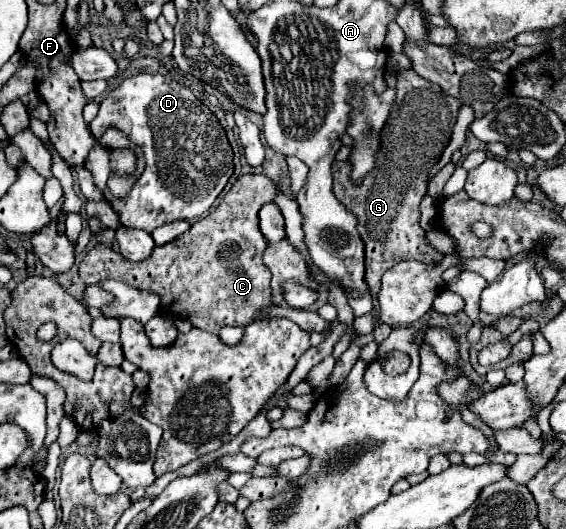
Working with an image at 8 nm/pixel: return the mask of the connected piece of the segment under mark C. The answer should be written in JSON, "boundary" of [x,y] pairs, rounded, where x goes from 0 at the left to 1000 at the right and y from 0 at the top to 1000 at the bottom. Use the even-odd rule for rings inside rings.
{"boundary":[[[428,331],[371,406],[339,422],[339,429],[304,459],[272,467],[261,490],[237,497],[219,490],[208,474],[187,467],[184,459],[173,459],[166,471],[152,478],[152,486],[138,501],[138,516],[152,539],[166,539],[184,527],[205,527],[240,546],[272,550],[284,561],[283,595],[304,595],[307,603],[332,603],[343,618],[353,618],[371,629],[385,629],[399,614],[435,618],[466,580],[484,577],[481,546],[477,546],[481,520],[473,505],[463,497],[463,474],[470,471],[473,456],[459,440],[456,399],[466,384],[481,380],[488,365],[491,365],[491,346],[473,338],[470,331]]]}

